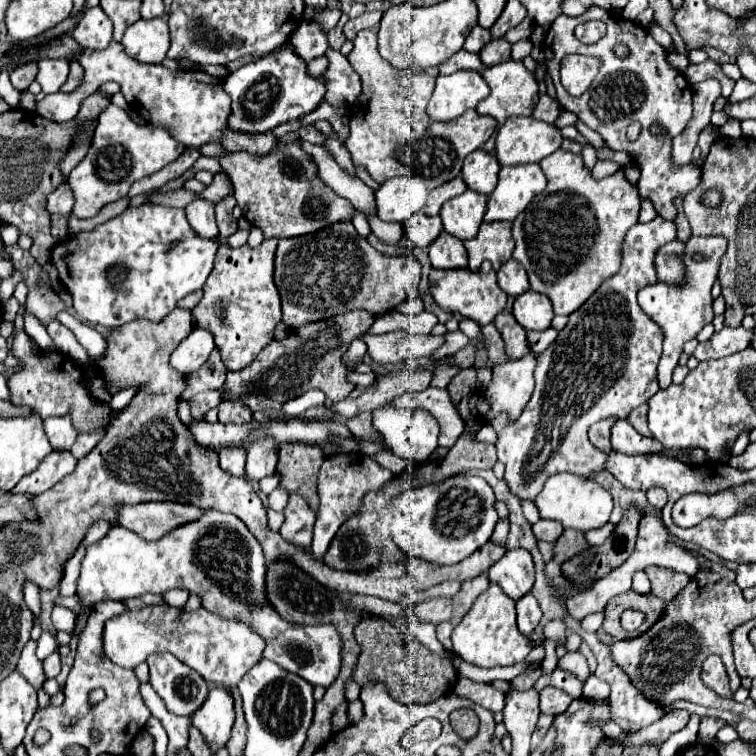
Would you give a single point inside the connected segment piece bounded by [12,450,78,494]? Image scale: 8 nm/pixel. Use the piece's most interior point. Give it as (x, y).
(56, 465)

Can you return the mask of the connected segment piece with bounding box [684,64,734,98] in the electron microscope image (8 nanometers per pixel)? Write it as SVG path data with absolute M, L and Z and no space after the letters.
M690 64L684 70L684 78L691 85L704 81L704 78L714 76L720 84L722 84L722 98L730 98L732 88L734 88L734 80L730 80L720 68L718 64Z

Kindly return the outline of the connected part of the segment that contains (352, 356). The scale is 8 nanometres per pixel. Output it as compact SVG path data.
M356 338L356 340L350 344L350 348L344 352L344 358L342 358L342 362L344 362L344 364L348 364L348 362L360 364L360 362L362 362L362 358L364 358L364 354L366 354L364 340Z

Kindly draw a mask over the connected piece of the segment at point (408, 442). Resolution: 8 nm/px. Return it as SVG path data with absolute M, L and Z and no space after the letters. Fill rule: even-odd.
M384 406L374 412L374 426L390 446L392 454L404 460L424 462L438 448L438 422L424 410L394 410L392 406Z

